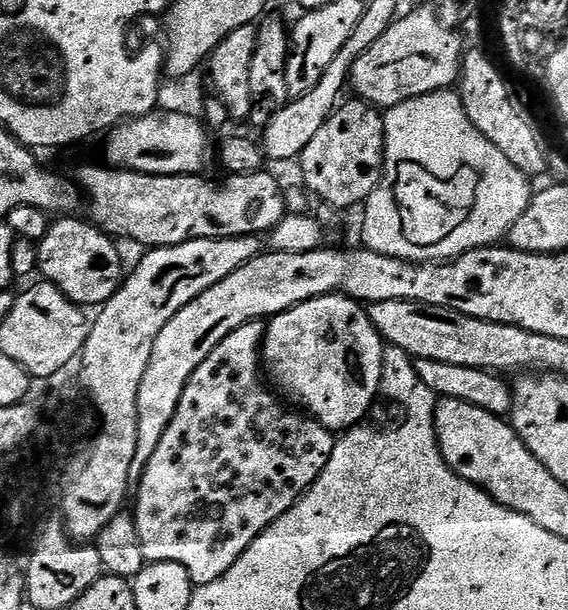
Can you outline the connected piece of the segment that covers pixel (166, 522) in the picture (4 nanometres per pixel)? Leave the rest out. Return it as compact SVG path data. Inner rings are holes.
M258 320L235 328L235 332L231 332L227 336L227 340L223 340L215 348L215 352L211 352L211 356L207 356L207 360L203 360L203 364L199 364L199 368L195 368L191 380L187 380L187 388L183 388L179 408L175 408L175 416L171 420L171 424L167 424L167 432L163 432L163 440L159 440L159 448L155 448L155 456L151 456L151 460L147 460L145 470L135 486L135 498L137 494L135 517L146 563L183 564L183 568L187 568L187 576L191 576L194 587L206 586L222 578L227 572L227 568L231 568L231 564L235 564L235 560L239 560L239 556L243 556L243 552L248 546L275 520L279 520L279 516L286 514L301 499L301 495L312 486L315 479L323 472L323 468L329 462L329 457L333 451L334 431L328 430L323 423L308 413L298 412L296 409L290 408L268 385L265 387L261 383L262 371L259 367L263 362L265 327L266 323Z

